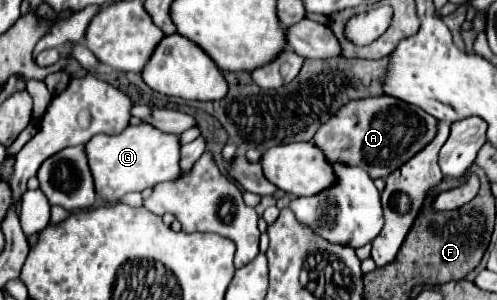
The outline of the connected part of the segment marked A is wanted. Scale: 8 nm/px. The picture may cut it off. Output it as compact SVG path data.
M382 95L346 103L318 129L314 145L326 153L330 163L362 167L374 179L386 179L392 171L400 169L406 161L420 153L436 137L436 131L436 117L428 115L420 107L410 107L396 97Z

